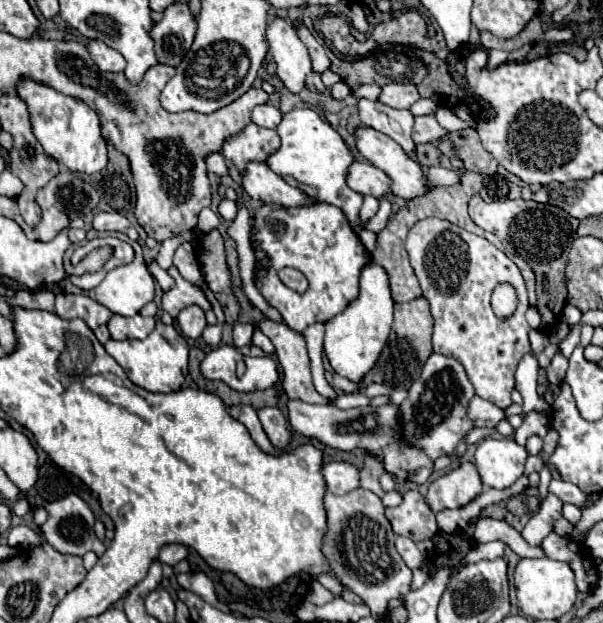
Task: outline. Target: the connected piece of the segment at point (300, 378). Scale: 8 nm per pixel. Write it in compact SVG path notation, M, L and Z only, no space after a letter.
M264 315L256 325L276 347L278 361L284 371L282 387L290 399L300 399L306 403L326 403L322 395L312 385L310 377L310 359L306 353L306 343L302 333L292 331L284 321L272 321Z

